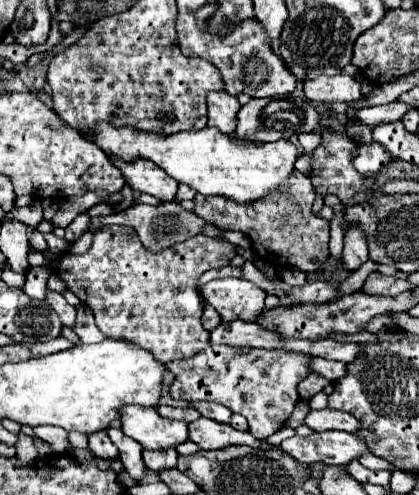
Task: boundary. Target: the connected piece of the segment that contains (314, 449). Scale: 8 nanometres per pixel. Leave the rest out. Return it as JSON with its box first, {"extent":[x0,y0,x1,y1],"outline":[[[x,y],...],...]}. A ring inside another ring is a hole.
{"extent":[281,432,369,464],"outline":[[[313,432],[311,436],[293,436],[283,440],[281,448],[305,464],[349,464],[369,452],[365,440],[349,432]]]}

